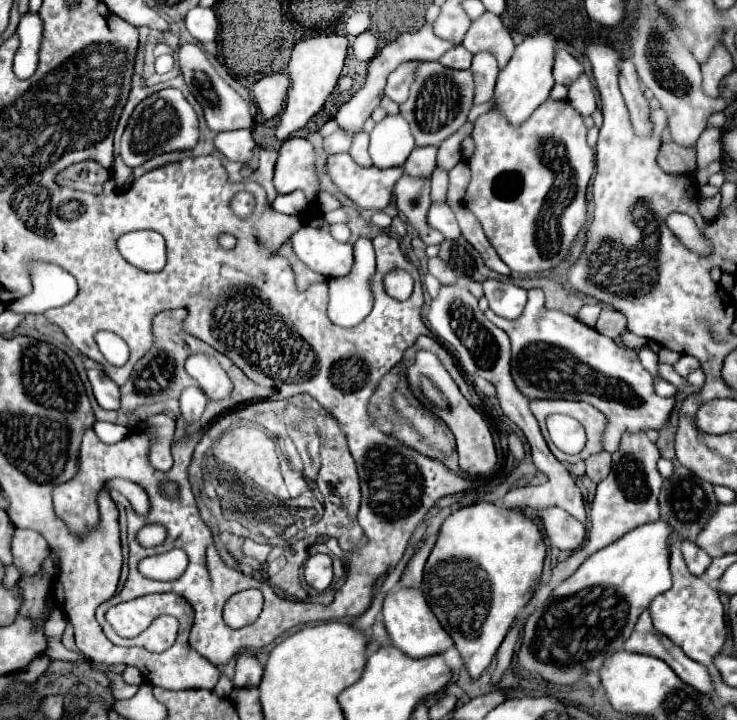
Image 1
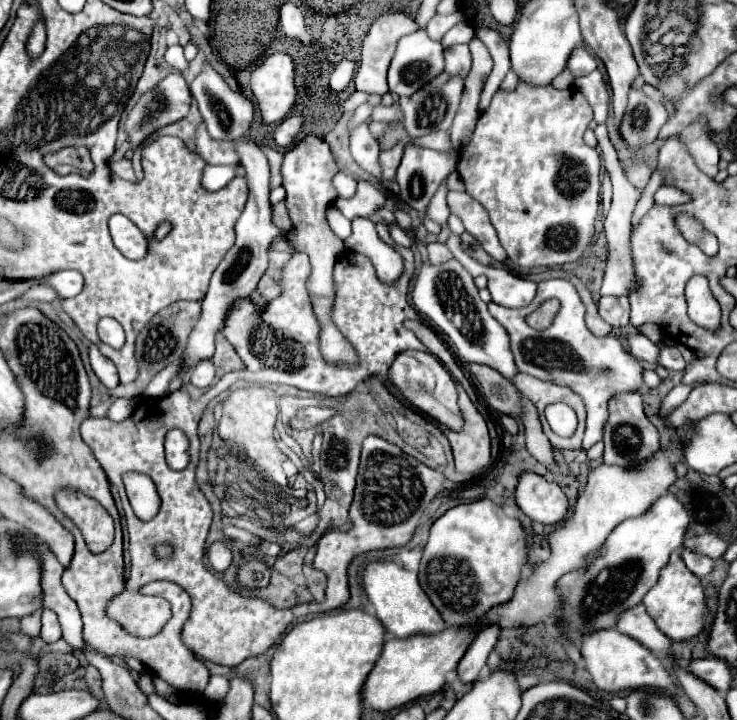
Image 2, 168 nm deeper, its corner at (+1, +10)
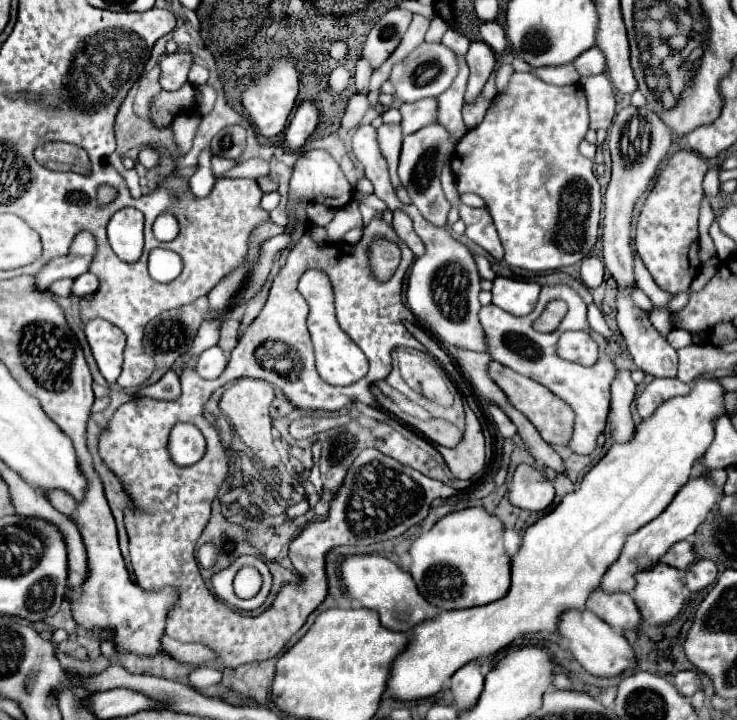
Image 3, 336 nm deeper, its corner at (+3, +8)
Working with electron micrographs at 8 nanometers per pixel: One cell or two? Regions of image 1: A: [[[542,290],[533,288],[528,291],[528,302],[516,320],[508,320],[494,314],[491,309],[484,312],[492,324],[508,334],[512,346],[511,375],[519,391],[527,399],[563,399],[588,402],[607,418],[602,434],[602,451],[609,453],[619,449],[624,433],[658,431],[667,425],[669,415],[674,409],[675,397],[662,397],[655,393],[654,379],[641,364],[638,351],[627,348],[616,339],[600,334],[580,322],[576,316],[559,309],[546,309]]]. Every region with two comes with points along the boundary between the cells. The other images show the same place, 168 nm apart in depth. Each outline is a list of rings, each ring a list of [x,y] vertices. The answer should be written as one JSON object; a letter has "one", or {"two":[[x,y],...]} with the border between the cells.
{"A":"one"}

